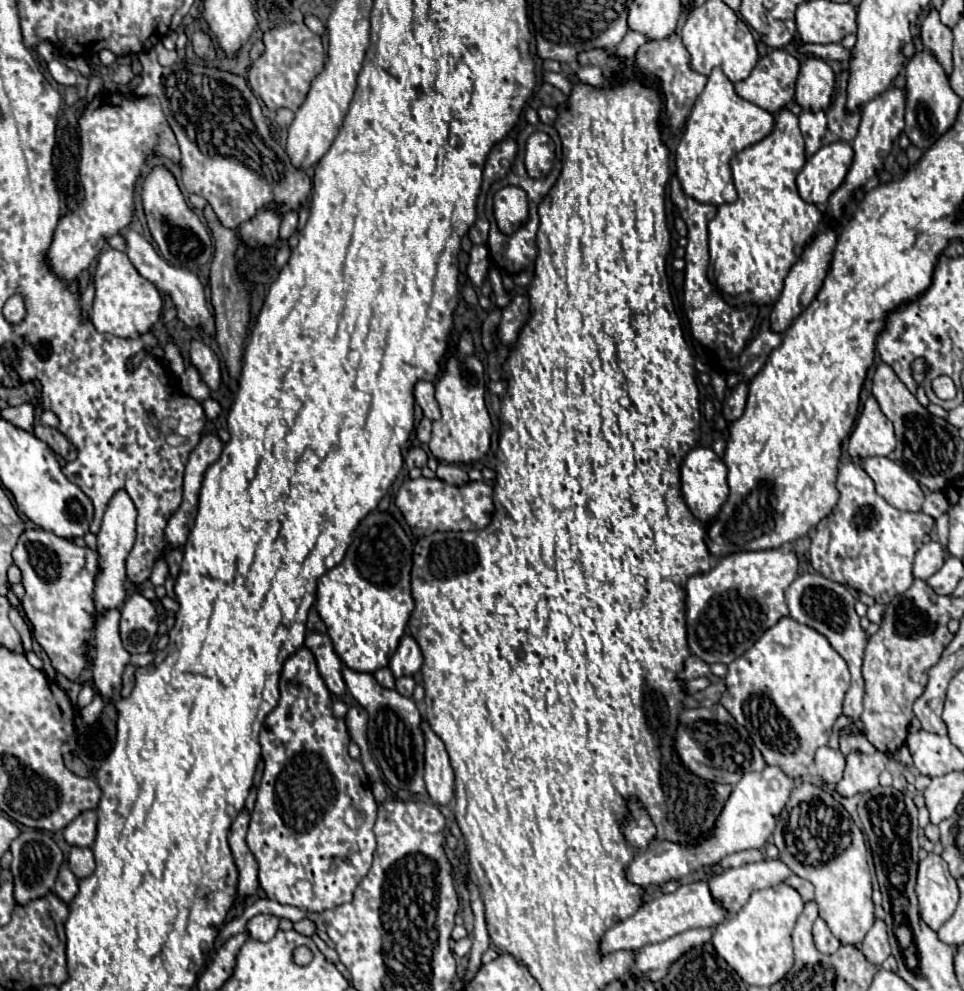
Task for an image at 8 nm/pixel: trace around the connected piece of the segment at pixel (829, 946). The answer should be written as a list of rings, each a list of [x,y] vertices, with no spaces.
[[[822,918],[814,922],[814,944],[822,954],[832,954],[840,948],[840,942],[834,938],[834,934],[830,932],[828,924]]]

